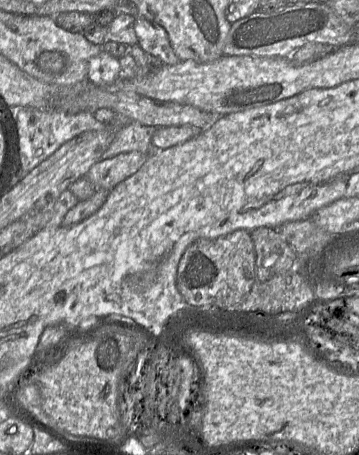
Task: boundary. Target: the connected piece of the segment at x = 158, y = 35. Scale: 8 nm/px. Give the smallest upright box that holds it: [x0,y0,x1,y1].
[134,16,180,65]

